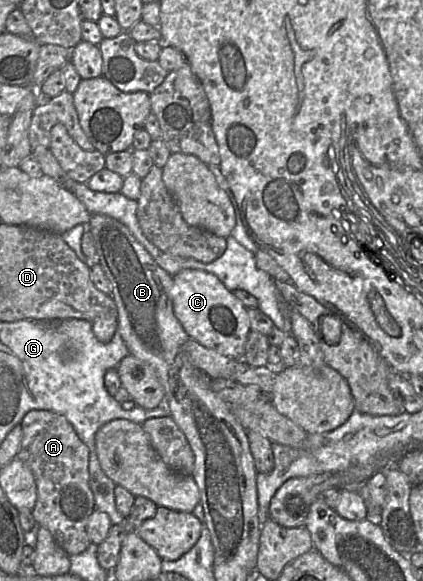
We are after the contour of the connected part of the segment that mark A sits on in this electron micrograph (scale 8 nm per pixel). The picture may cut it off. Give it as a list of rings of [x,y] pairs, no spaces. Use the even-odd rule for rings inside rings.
[[[32,410],[23,418],[22,440],[17,454],[32,472],[37,487],[37,500],[31,510],[37,525],[47,529],[56,543],[69,555],[77,555],[87,549],[90,539],[86,532],[88,519],[96,509],[94,496],[89,486],[89,450],[76,434],[67,419],[48,410]]]

